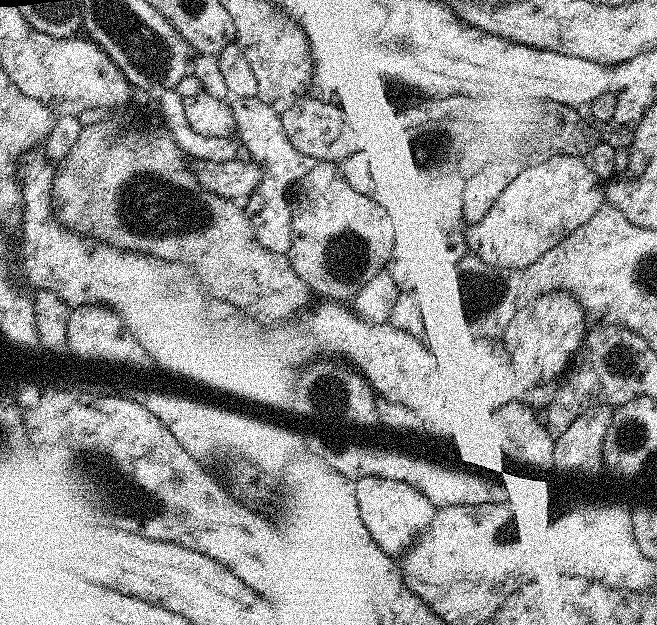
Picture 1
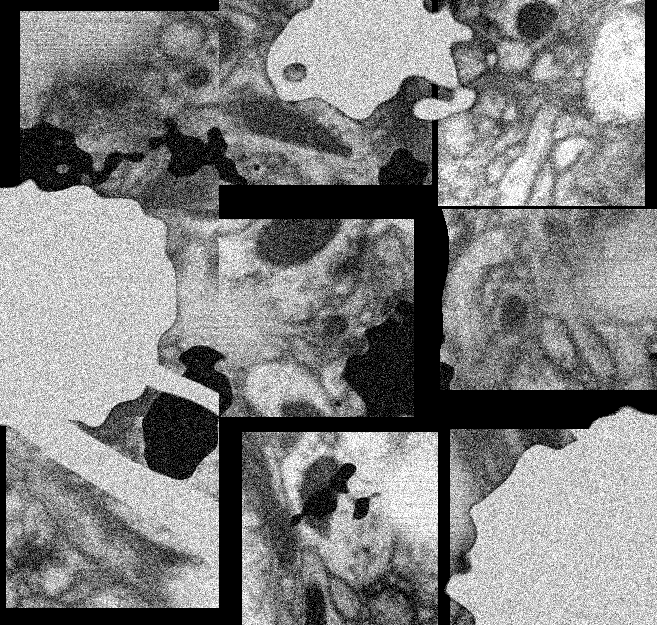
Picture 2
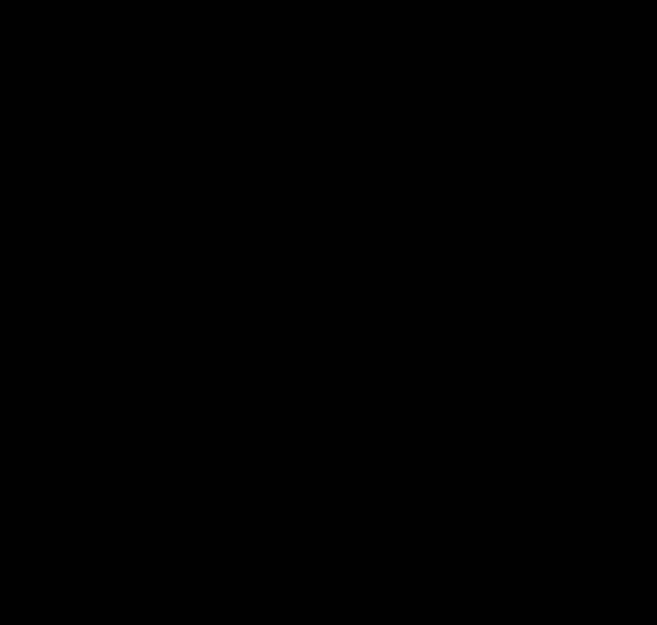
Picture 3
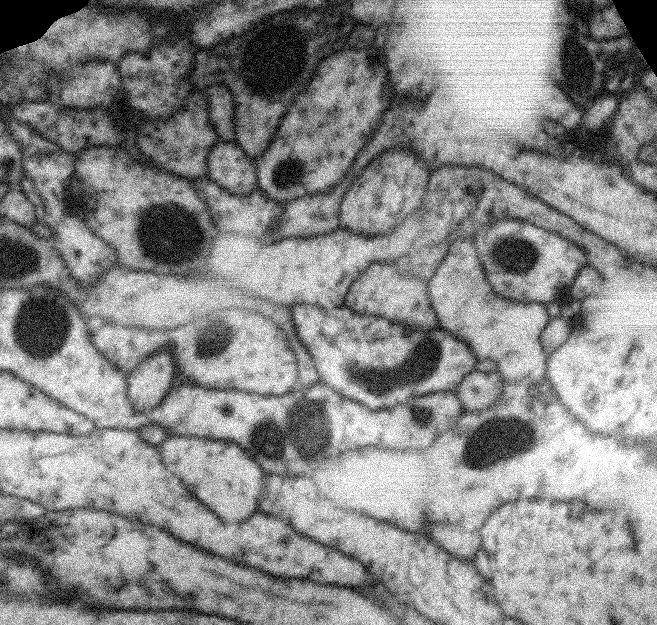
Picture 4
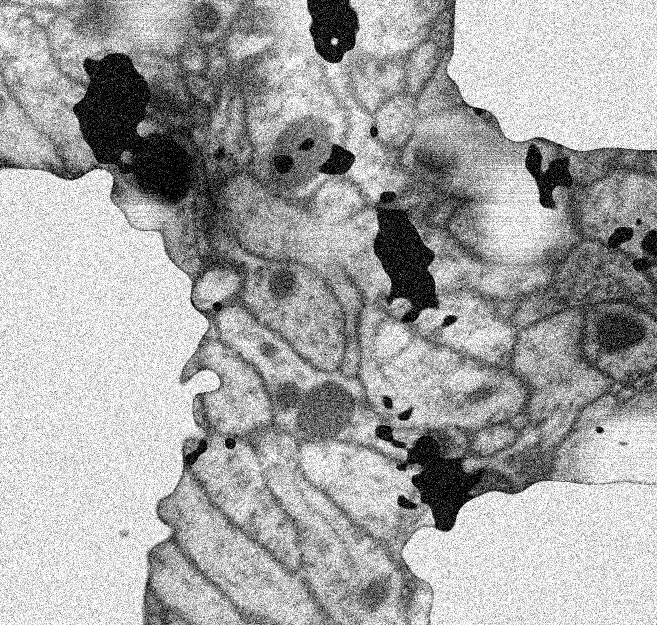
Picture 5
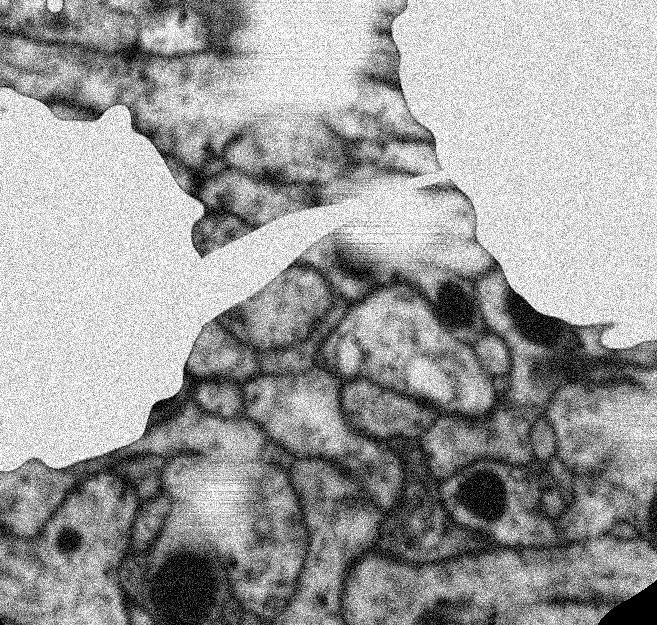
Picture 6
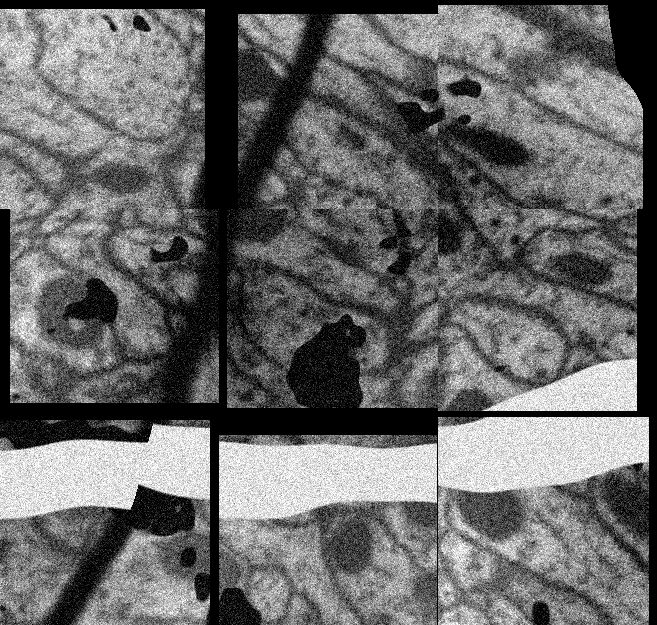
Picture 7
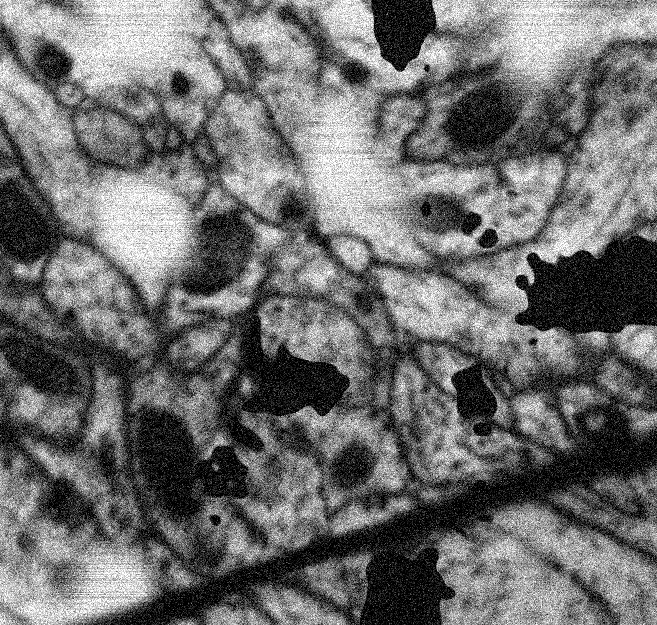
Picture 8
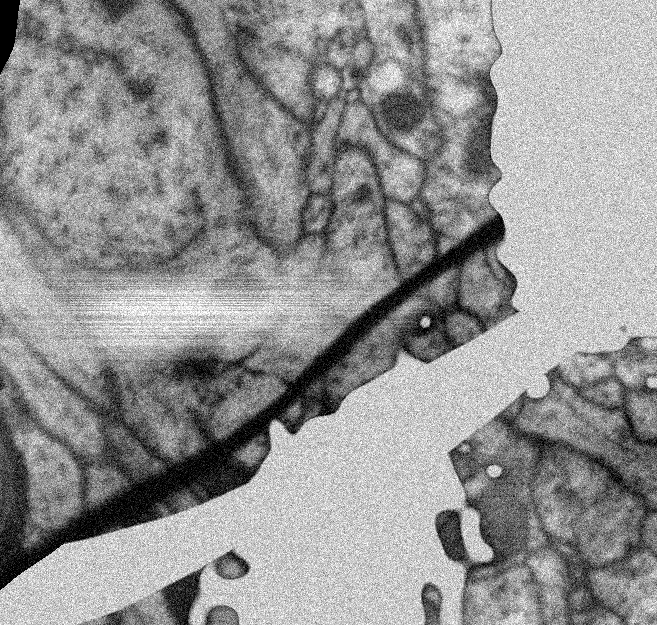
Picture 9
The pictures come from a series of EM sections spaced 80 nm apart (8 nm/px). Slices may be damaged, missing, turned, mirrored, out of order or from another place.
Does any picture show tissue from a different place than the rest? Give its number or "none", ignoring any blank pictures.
2

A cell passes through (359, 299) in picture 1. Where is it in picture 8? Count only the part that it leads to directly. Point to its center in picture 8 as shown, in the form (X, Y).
(353, 253)

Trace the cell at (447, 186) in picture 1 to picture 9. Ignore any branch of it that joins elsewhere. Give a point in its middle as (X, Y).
(577, 363)

